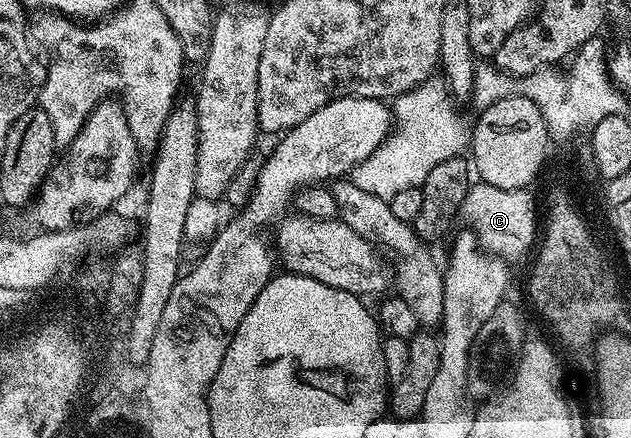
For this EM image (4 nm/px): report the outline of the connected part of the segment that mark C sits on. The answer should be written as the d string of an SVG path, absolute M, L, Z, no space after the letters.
M479 181L471 185L460 211L461 217L470 218L469 229L478 237L478 244L495 258L518 258L526 249L533 247L540 230L539 219L534 219L534 198L529 189L505 190Z

